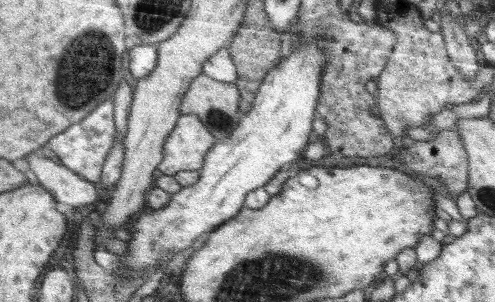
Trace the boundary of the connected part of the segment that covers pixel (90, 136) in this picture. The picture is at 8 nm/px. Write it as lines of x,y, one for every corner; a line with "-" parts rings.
112,97
110,101
103,101
102,105
94,108
84,120
71,125
64,133
54,136
49,141
48,147
56,153
59,163
74,173
80,174
84,179
98,184
106,156
113,148
113,141
116,139
114,110
115,105

